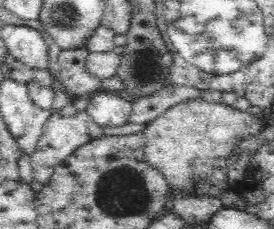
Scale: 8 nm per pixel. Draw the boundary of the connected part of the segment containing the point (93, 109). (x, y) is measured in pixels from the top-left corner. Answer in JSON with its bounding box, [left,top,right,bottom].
[85,90,132,127]

